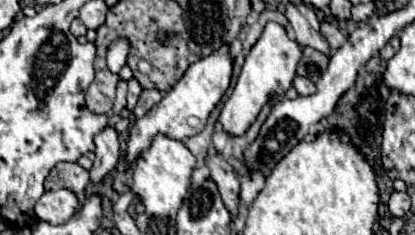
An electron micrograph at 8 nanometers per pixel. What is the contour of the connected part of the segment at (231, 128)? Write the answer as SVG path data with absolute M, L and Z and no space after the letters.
M268 21L260 39L250 49L250 53L244 61L244 67L240 71L240 77L236 81L232 95L226 99L226 103L222 107L222 113L218 117L222 127L230 135L242 135L242 131L246 131L246 127L250 127L250 123L254 123L254 119L258 117L258 111L274 95L284 95L292 87L292 79L296 75L296 65L298 65L300 57L302 57L302 47L294 39L288 37L288 33L284 31L282 25Z

